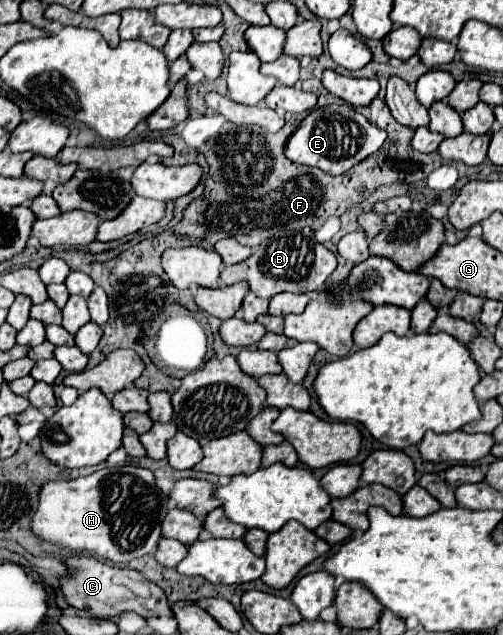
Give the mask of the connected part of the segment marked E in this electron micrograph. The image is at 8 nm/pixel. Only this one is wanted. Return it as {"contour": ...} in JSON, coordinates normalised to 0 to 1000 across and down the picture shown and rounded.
{"contour":[[[648,165],[624,169],[616,181],[596,194],[588,209],[569,225],[569,247],[584,257],[632,263],[648,272],[676,276],[748,241],[763,225],[767,206],[751,203],[724,181],[704,175],[696,165]]]}

